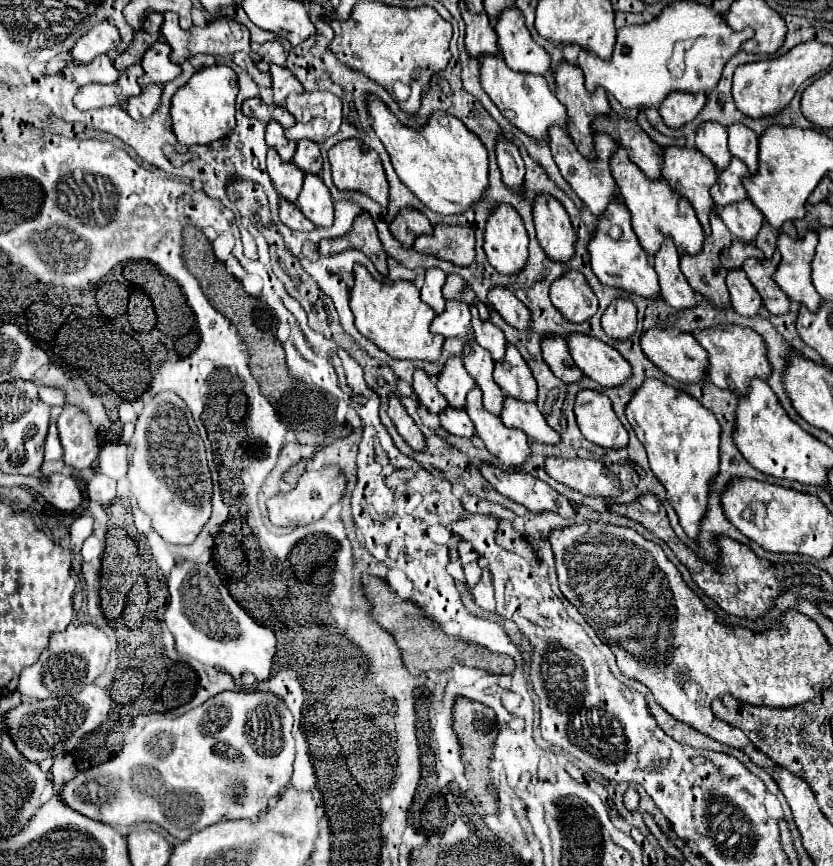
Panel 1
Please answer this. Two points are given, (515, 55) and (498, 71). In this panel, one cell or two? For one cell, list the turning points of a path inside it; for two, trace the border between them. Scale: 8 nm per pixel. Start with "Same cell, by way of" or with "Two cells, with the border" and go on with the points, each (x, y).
Two cells, with the border (500, 54), (503, 56), (505, 63), (507, 63), (507, 65), (513, 71), (521, 73), (532, 73), (535, 75), (544, 75)

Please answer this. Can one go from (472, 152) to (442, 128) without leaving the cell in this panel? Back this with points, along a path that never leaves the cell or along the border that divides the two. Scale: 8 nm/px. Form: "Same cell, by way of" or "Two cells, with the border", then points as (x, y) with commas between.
Same cell, by way of (455, 146)

